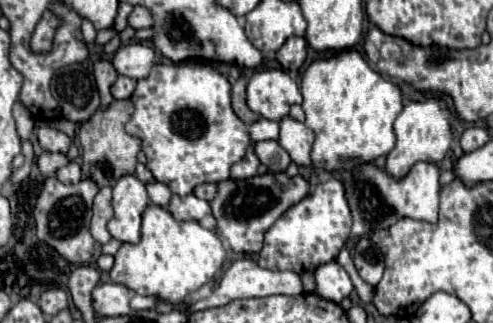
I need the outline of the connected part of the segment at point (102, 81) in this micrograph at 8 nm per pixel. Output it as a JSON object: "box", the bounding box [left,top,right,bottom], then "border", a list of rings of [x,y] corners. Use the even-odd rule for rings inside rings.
{"box":[94,60,116,108],"border":[[[98,60],[94,64],[94,78],[96,78],[96,86],[100,92],[100,100],[102,100],[102,108],[110,108],[110,104],[114,102],[114,96],[110,96],[110,88],[116,80],[116,70],[112,66],[112,62],[108,60]]]}

